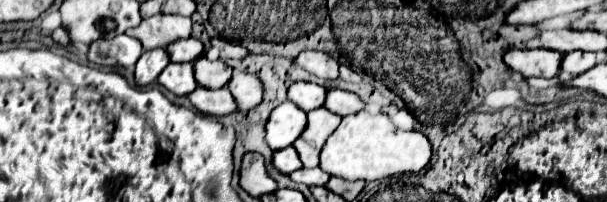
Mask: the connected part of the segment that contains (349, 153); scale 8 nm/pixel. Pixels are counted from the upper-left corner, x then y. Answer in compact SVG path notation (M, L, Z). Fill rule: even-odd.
M364 109L356 115L344 117L340 129L336 129L332 137L328 137L320 153L320 167L346 181L358 181L358 179L376 181L398 173L418 173L430 163L430 157L432 157L432 145L424 133L400 131L392 125L388 115L384 113L372 115Z

